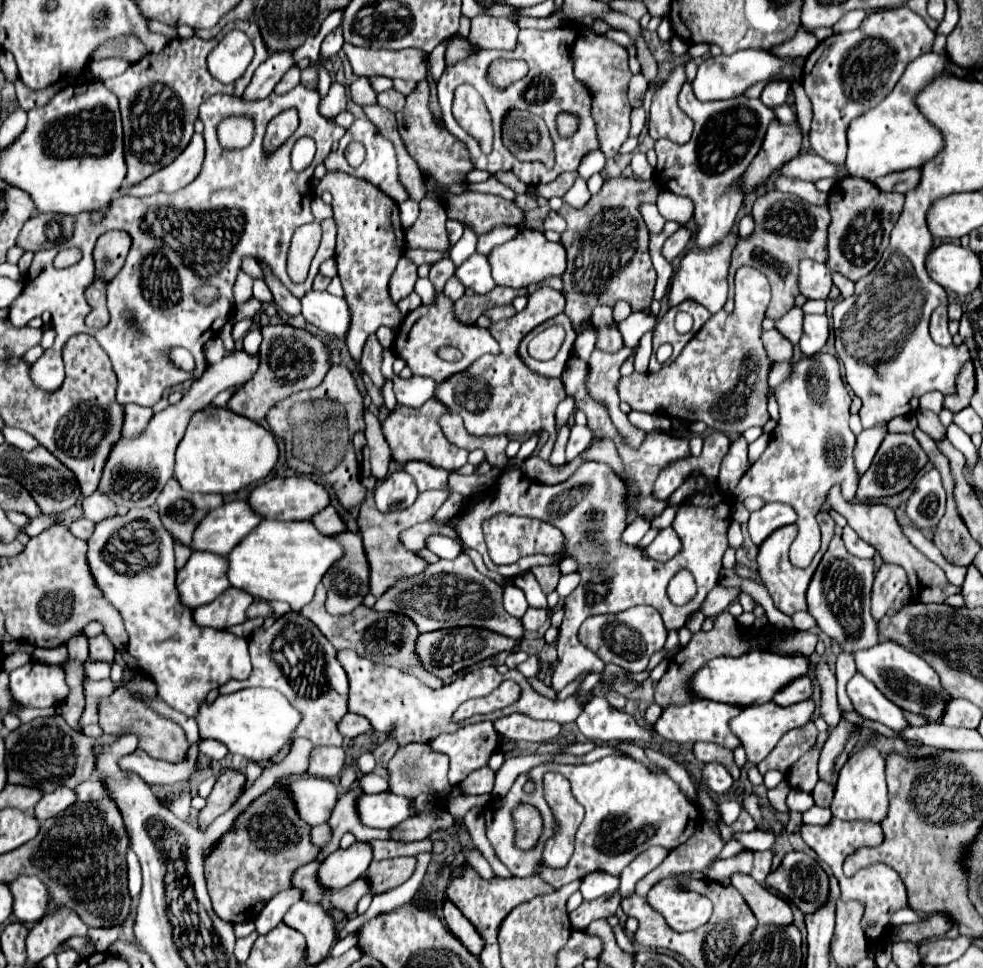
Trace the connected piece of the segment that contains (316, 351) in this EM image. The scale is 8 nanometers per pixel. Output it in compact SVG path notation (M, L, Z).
M267 324L261 328L261 334L263 342L259 346L259 368L227 404L229 410L247 416L253 422L263 422L265 414L277 400L305 388L317 388L331 366L331 348L309 330L293 328L289 324Z

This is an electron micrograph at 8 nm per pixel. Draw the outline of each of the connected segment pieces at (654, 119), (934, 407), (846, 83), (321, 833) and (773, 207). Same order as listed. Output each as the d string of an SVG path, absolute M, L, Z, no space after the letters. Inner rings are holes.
M677 66L671 76L655 88L647 124L651 138L667 138L678 144L685 144L690 140L693 120L685 116L677 106L677 94L685 80L685 66Z
M929 392L929 394L921 396L919 408L921 408L921 410L931 410L931 412L939 414L941 408L943 408L943 394L941 394L941 392Z
M907 6L869 12L853 32L825 38L807 56L803 66L803 88L813 104L813 124L809 142L815 154L831 164L845 164L845 132L853 118L877 106L895 88L907 64L933 48L935 32Z
M327 824L313 826L309 836L311 836L311 842L313 842L317 848L321 848L321 846L325 846L327 840L329 840L329 826L327 826Z
M769 190L755 200L753 220L755 220L753 236L749 240L741 240L733 252L731 270L729 270L729 300L725 304L725 312L729 314L733 312L733 276L737 268L753 266L769 278L773 288L773 298L767 308L766 317L779 320L795 306L795 296L799 294L797 264L803 258L825 262L827 256L825 232L829 226L829 210L823 206L809 204L793 194Z

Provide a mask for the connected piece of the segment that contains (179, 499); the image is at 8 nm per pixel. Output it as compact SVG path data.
M169 480L163 492L157 498L157 512L163 526L185 546L189 546L189 536L201 518L223 504L223 498L217 494L191 494L185 492L177 480Z

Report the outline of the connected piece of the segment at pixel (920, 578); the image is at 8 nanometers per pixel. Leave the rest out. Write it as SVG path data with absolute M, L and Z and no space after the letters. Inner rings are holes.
M833 488L833 492L829 492L827 502L831 504L833 510L837 510L839 514L843 514L849 522L849 526L857 532L857 536L861 540L865 540L867 544L871 544L883 558L885 564L897 564L901 568L905 568L907 578L909 578L909 588L911 588L911 600L913 602L937 602L943 604L947 596L959 594L961 588L959 586L951 586L945 572L933 564L931 560L927 560L925 556L921 556L917 552L917 548L913 548L913 544L909 544L909 540L905 540L905 534L901 532L901 526L895 520L895 514L889 506L885 504L863 504L863 502L847 502L839 488Z

